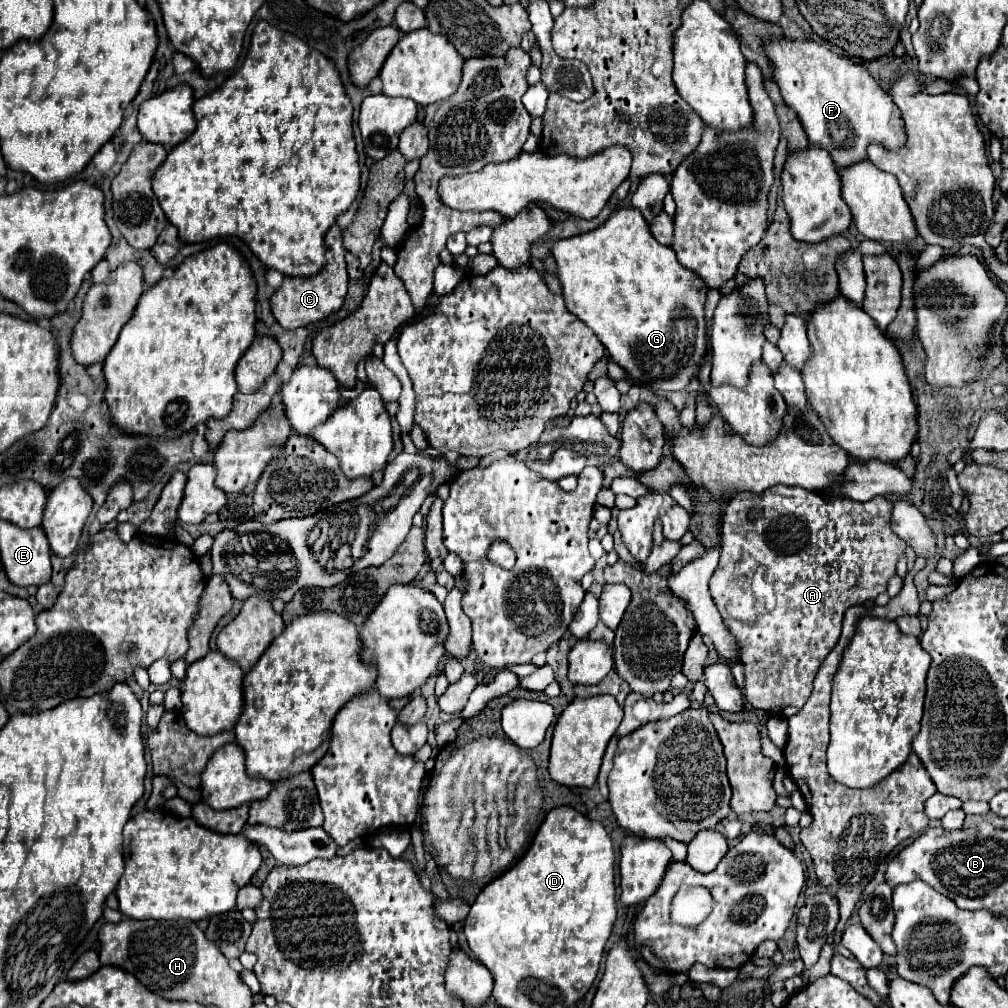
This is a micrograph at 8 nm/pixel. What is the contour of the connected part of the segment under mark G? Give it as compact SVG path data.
M618 209L600 227L554 241L550 253L556 261L556 273L568 311L596 333L596 337L608 349L612 361L616 361L634 381L652 389L678 391L690 387L690 379L698 371L700 361L708 351L704 323L704 301L708 287L694 271L676 261L670 247L660 245L652 237L648 223L638 209Z

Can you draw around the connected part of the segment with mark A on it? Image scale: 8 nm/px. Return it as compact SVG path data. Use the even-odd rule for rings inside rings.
M776 485L772 489L766 489L764 493L742 491L742 493L736 493L730 499L730 503L726 507L726 513L724 513L720 563L710 577L710 593L714 597L714 603L716 603L718 611L724 617L726 625L730 625L732 635L740 641L740 647L742 647L740 657L742 657L742 667L744 667L744 673L746 673L746 701L754 709L764 709L772 715L782 715L782 717L790 717L796 711L800 711L802 705L808 701L808 697L812 693L812 681L814 681L822 661L826 659L826 655L838 643L846 609L852 607L852 605L862 605L870 599L874 601L880 593L886 591L888 579L896 573L896 561L898 561L900 553L906 551L906 543L890 529L888 517L890 517L890 509L888 509L888 499L886 497L874 497L868 503L856 503L856 501L848 501L848 499L832 499L832 497L822 495L822 493L812 493L812 491L806 491L806 489L800 489L800 487L786 487L786 485ZM752 509L760 509L760 517L756 521L750 521L748 515L746 515Z

